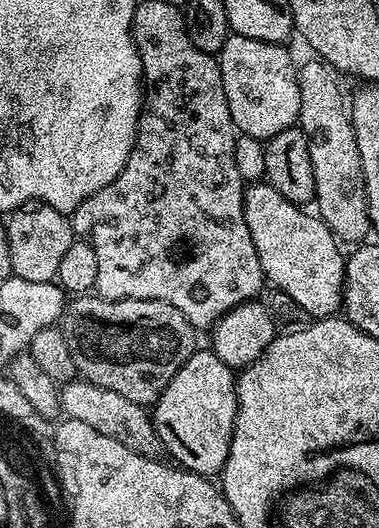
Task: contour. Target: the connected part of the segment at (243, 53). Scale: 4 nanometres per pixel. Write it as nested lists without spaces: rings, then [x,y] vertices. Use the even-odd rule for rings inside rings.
[[[228,36],[223,49],[217,54],[221,79],[227,96],[229,115],[233,119],[236,130],[242,136],[256,137],[259,141],[266,142],[273,135],[292,128],[298,122],[301,111],[301,87],[299,86],[299,71],[297,61],[291,58],[286,44],[265,43],[257,39]]]

